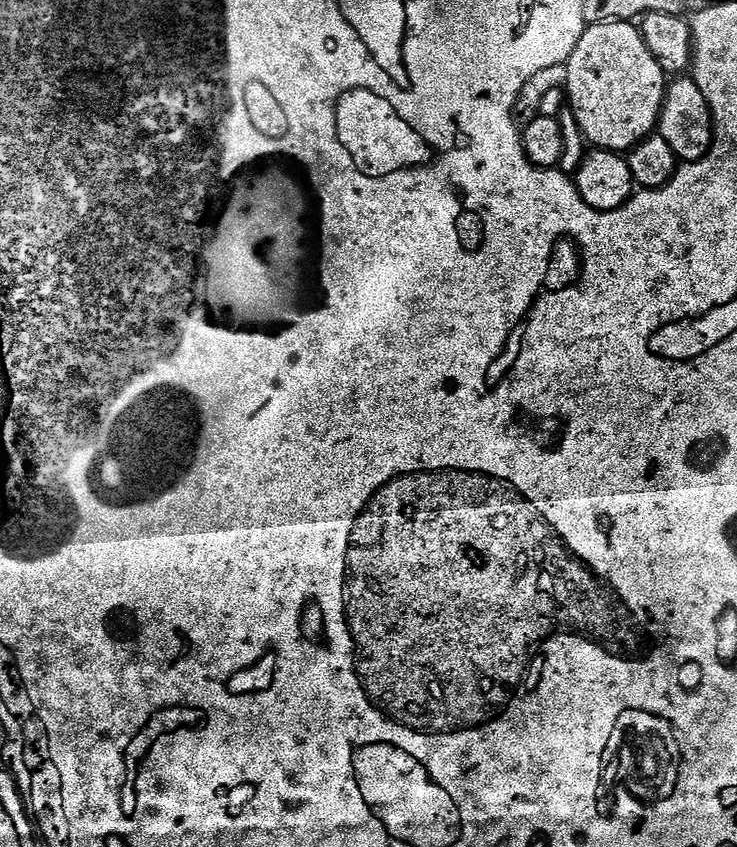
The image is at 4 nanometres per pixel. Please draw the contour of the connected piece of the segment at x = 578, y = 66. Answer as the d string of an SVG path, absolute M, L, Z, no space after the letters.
M589 23L567 67L566 100L589 145L624 154L657 131L664 109L666 77L635 23Z

